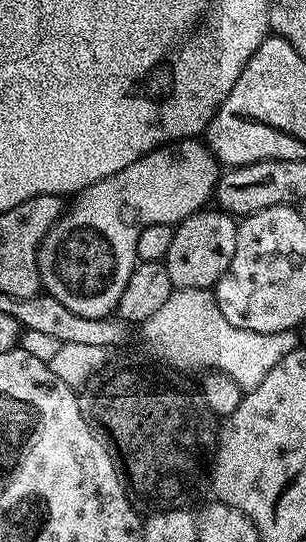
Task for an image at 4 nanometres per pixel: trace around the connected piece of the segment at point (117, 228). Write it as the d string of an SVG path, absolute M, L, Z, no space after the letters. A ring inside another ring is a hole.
M186 139L163 145L159 149L153 149L135 163L131 163L131 167L123 167L123 171L119 171L115 175L107 175L107 179L99 179L95 183L91 183L70 200L73 201L70 205L68 202L67 208L61 213L57 221L46 230L45 237L42 238L41 245L37 248L37 271L41 276L41 289L48 296L59 299L59 303L63 303L63 307L67 307L67 311L71 311L75 315L83 315L87 319L95 319L96 317L108 318L116 310L119 299L127 287L127 279L131 279L131 271L139 264L137 248L139 247L139 235L143 235L143 227L155 227L155 223L167 223L176 227L181 222L187 220L192 213L202 212L207 205L205 200L208 197L210 200L211 192L216 188L218 176L218 162L208 148L200 140Z

